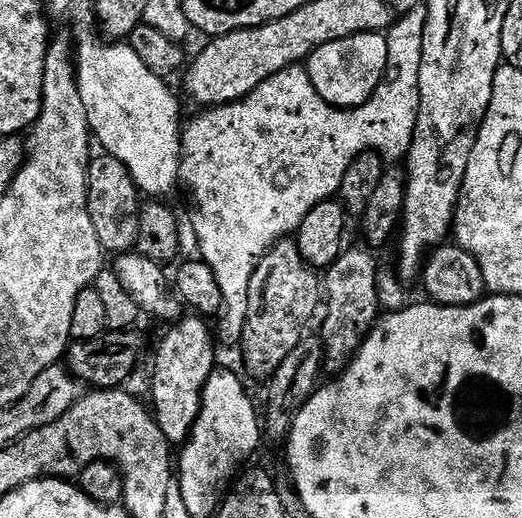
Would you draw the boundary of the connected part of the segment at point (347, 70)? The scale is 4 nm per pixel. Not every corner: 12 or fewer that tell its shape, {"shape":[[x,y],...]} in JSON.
{"shape":[[387,35],[329,41],[307,58],[333,107],[369,101],[388,72]]}

